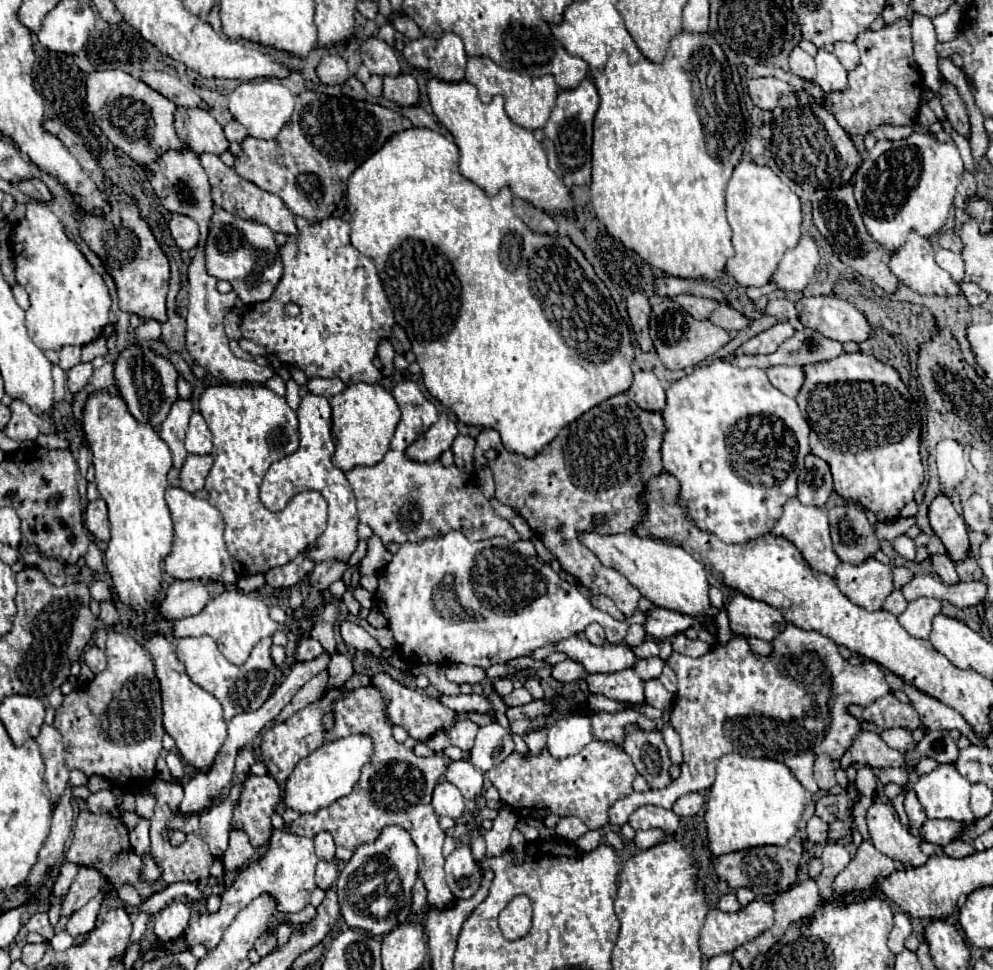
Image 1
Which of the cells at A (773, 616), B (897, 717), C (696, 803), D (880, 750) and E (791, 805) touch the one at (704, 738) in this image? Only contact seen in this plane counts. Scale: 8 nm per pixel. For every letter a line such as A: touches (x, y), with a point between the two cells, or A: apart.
A: touches (781, 633)
B: touches (874, 700)
C: touches (685, 793)
D: touches (851, 744)
E: touches (758, 758)

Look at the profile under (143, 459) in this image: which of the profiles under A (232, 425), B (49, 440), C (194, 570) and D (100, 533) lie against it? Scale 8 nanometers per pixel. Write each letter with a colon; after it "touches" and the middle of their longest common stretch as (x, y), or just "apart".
A: apart
B: apart
C: touches (172, 527)
D: touches (107, 518)

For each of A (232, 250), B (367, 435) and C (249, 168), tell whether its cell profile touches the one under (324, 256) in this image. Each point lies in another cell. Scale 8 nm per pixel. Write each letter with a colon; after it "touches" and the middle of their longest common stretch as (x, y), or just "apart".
A: touches (278, 280)
B: touches (363, 382)
C: touches (307, 219)

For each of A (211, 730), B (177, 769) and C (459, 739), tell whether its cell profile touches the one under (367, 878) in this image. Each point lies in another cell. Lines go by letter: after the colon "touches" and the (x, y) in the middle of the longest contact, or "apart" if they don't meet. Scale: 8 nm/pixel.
A: apart
B: apart
C: apart

